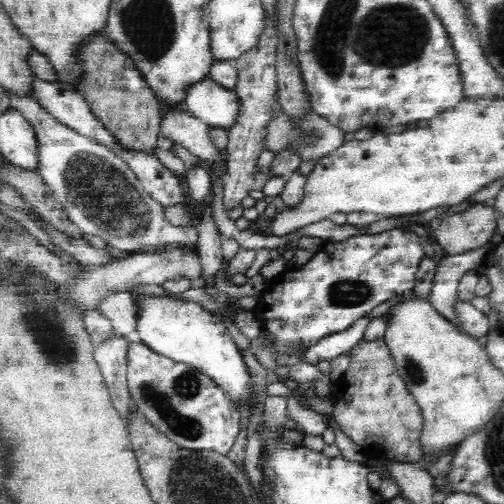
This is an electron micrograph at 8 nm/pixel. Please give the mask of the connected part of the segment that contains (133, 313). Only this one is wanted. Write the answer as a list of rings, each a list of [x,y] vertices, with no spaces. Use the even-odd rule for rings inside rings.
[[[117,292],[107,296],[100,304],[99,312],[110,320],[113,334],[119,337],[128,337],[137,341],[136,334],[137,306],[133,302],[131,293]]]

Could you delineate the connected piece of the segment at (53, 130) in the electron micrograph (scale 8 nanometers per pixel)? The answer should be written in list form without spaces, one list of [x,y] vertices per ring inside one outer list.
[[[10,93],[10,104],[34,127],[39,150],[37,173],[80,232],[100,237],[110,245],[110,251],[123,255],[147,247],[159,249],[173,244],[188,247],[198,241],[196,228],[174,228],[173,224],[166,224],[166,217],[162,218],[162,205],[156,204],[129,165],[105,145],[58,122],[31,97]]]

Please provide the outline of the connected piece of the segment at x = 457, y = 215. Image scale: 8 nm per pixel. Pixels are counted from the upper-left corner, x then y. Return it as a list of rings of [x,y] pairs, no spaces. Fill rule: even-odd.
[[[473,203],[468,208],[444,214],[434,238],[446,255],[466,254],[490,241],[496,228],[495,208]]]

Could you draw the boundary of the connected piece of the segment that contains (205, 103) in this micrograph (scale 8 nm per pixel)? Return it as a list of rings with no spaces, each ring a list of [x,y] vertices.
[[[209,74],[188,88],[185,101],[184,108],[208,127],[228,131],[237,122],[240,101],[235,91],[214,82]]]

